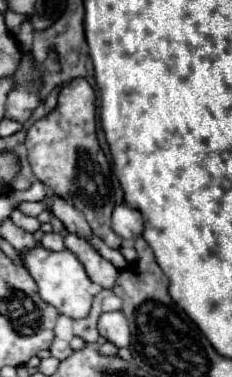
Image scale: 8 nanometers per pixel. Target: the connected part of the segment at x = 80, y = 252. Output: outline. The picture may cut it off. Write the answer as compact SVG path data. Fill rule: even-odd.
M66 234L64 244L70 252L76 254L76 258L82 262L88 278L94 284L98 284L102 288L112 288L114 286L120 270L116 270L108 260L104 260L86 240L78 238L76 234Z

